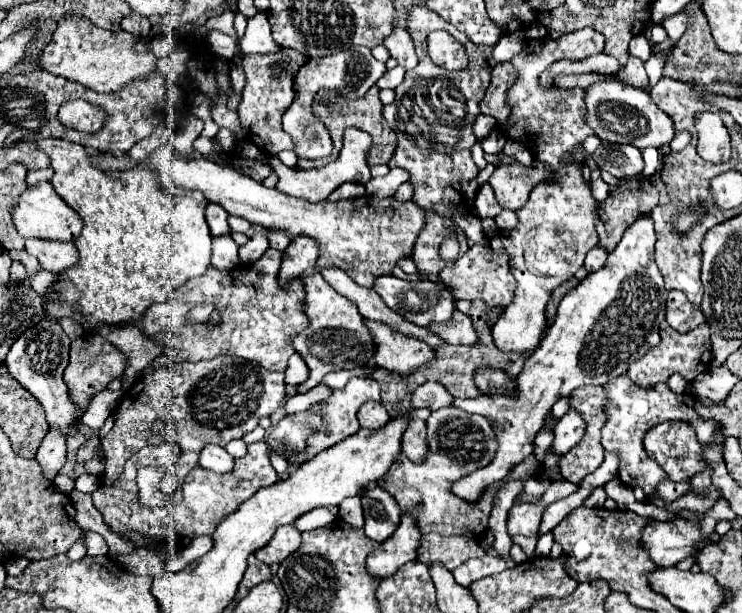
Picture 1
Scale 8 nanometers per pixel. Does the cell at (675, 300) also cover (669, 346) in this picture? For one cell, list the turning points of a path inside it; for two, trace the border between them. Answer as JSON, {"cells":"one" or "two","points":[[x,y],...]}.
{"cells":"two","points":[[665,321],[680,333],[690,332],[697,328],[697,326],[706,323]]}

